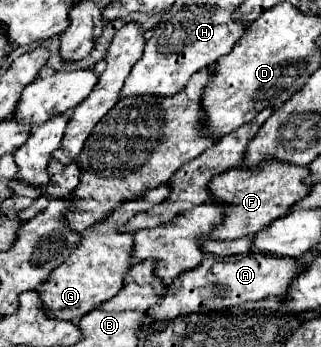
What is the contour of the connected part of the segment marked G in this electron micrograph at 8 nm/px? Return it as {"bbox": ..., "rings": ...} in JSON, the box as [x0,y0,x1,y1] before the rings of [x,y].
{"bbox":[39,184,171,322],"rings":[[[161,184],[153,190],[147,190],[145,196],[129,200],[123,206],[117,206],[109,218],[81,234],[83,236],[81,244],[61,266],[57,266],[57,270],[51,272],[49,280],[39,288],[41,302],[51,316],[79,322],[87,312],[119,294],[119,290],[123,288],[125,274],[133,266],[133,232],[119,232],[119,228],[135,214],[149,210],[161,204],[165,198],[169,198],[169,190],[171,190],[169,184]]]}

